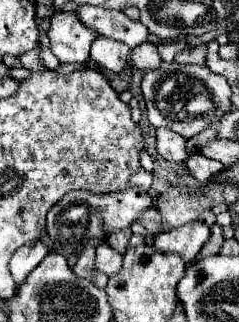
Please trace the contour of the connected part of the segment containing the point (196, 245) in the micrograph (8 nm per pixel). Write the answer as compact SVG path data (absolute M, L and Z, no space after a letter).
M193 220L169 232L157 234L155 248L161 252L177 252L187 264L191 264L207 240L209 240L209 226Z

